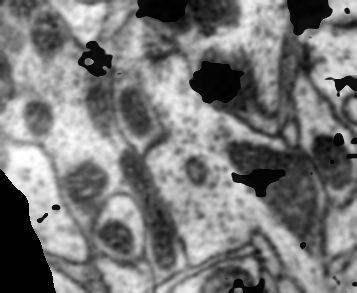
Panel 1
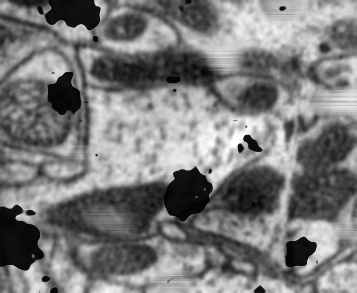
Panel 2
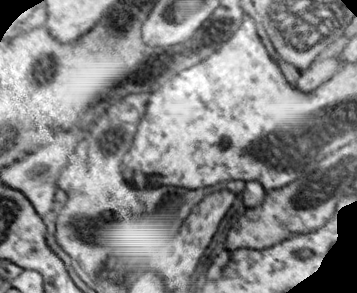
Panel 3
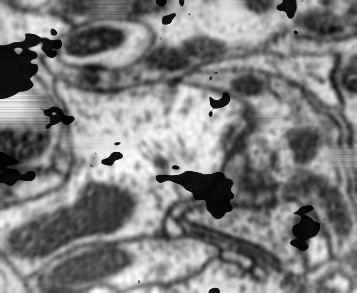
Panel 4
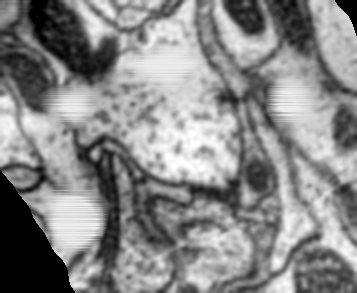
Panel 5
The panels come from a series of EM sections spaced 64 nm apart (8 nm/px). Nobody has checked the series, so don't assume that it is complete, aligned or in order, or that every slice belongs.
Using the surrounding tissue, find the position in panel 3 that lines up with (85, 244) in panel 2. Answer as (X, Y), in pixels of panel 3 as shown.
(329, 159)

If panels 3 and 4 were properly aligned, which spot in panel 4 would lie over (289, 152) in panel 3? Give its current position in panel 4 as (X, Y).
(117, 213)

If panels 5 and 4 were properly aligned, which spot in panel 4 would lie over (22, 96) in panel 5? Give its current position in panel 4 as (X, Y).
(90, 280)

